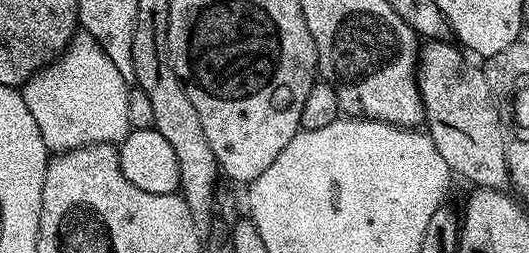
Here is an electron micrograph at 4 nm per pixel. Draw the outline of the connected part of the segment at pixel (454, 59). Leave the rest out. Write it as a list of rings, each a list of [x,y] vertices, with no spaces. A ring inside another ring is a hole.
[[[428,40],[419,47],[416,83],[424,101],[426,132],[432,137],[436,149],[457,177],[462,176],[472,182],[471,185],[481,189],[505,191],[511,183],[511,178],[505,158],[507,141],[500,120],[500,110],[490,92],[490,84],[483,69],[479,65],[471,66],[464,57],[466,57],[465,51],[448,40]]]

